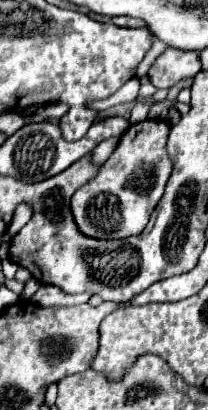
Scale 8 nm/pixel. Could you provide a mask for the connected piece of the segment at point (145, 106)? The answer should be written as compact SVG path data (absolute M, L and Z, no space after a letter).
M137 102L131 110L129 122L130 124L136 124L141 122L142 120L146 120L148 117L148 113L150 108L156 104L157 102L150 102L150 103L142 103Z

